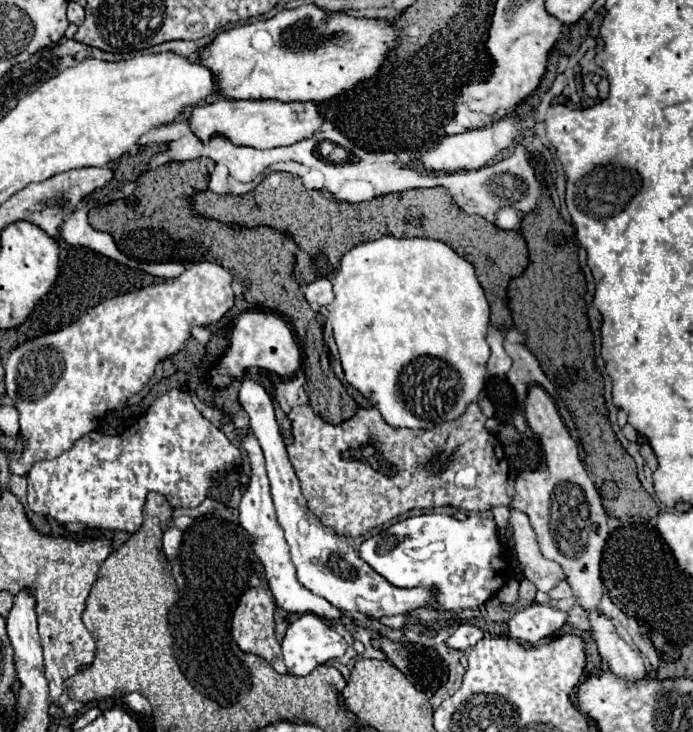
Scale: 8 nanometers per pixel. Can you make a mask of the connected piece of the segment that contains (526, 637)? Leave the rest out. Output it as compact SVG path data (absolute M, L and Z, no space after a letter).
M534 604L522 612L516 612L508 620L510 638L522 644L538 644L544 638L554 636L566 622L566 614L550 606Z

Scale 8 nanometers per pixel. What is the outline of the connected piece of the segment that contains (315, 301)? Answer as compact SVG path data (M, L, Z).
M318 278L316 282L306 286L306 300L312 306L328 306L334 300L334 292L332 292L332 282L326 278Z

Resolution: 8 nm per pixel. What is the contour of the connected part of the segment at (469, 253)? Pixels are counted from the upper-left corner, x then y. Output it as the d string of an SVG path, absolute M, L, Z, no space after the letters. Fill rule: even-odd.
M272 172L266 176L254 192L244 196L224 194L218 196L210 190L198 192L192 200L194 212L224 224L238 224L246 228L270 226L282 234L288 234L300 248L320 248L328 262L338 268L340 258L354 246L382 236L394 238L432 238L448 244L458 256L472 262L478 282L486 290L490 302L490 322L502 334L512 328L512 316L506 308L506 288L512 276L520 276L528 266L528 248L516 230L500 230L480 216L464 214L444 188L418 188L398 194L386 194L368 202L350 204L326 198L320 190L306 190L298 176L288 172Z

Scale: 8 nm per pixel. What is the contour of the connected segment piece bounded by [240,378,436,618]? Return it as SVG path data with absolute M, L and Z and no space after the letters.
M242 380L240 388L240 404L250 416L250 426L254 436L258 438L264 458L266 458L266 472L272 488L272 498L278 514L278 522L286 532L286 542L290 546L290 556L296 566L298 582L314 592L316 596L326 598L332 606L344 610L344 612L360 612L370 618L382 618L382 616L394 616L394 614L406 614L410 610L426 608L432 598L436 596L430 588L398 588L392 586L386 578L382 578L376 570L372 570L358 552L348 544L346 536L336 534L336 530L324 526L318 516L314 516L300 490L300 482L294 474L294 468L288 460L286 446L280 436L278 422L274 418L274 404L268 396L268 392L258 384L256 380Z

